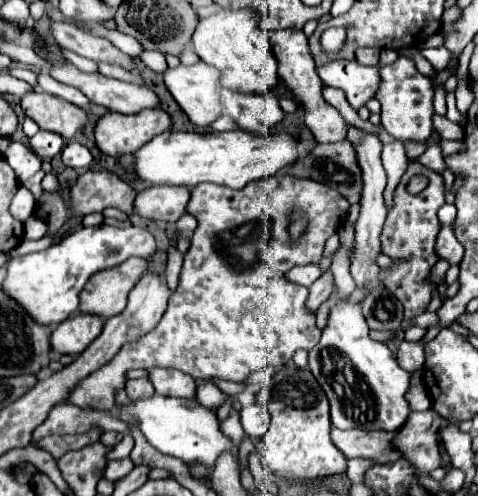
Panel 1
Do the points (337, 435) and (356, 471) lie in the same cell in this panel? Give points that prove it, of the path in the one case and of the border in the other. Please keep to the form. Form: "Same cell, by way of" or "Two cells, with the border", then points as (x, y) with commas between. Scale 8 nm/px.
Two cells, with the border (347, 459), (359, 457), (369, 458), (371, 459), (371, 461), (374, 461), (375, 464)

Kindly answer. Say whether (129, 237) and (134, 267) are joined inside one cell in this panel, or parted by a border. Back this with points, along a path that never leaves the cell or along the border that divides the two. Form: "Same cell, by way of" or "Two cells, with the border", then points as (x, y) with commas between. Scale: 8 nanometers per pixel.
Two cells, with the border (80, 311), (80, 294), (94, 274), (102, 272), (102, 270), (108, 270), (108, 268), (114, 268), (114, 266), (119, 266), (131, 257), (150, 260)

